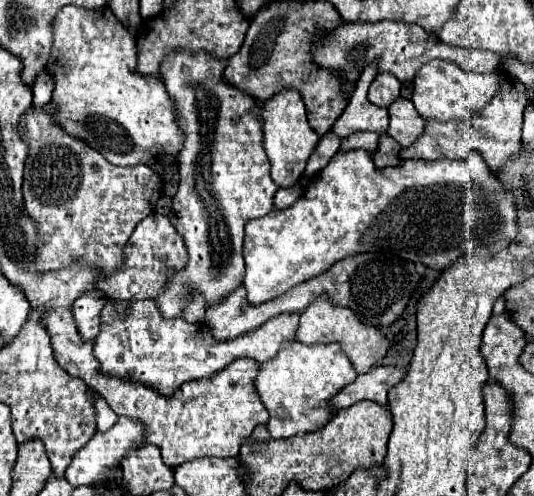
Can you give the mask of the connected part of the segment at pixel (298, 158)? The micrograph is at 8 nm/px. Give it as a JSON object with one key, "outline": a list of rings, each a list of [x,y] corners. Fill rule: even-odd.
{"outline":[[[286,88],[274,94],[270,100],[264,102],[262,112],[262,130],[264,130],[264,148],[272,164],[272,180],[278,186],[294,186],[296,180],[302,176],[306,160],[314,152],[320,136],[310,128],[306,106],[298,90]]]}

